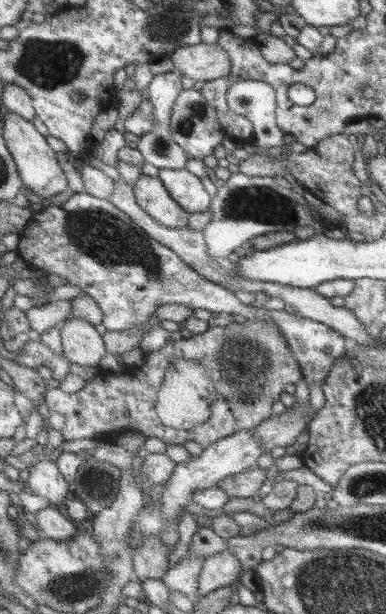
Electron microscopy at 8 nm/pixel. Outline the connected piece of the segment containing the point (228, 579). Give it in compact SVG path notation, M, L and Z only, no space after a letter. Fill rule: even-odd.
M224 551L203 562L200 590L206 596L211 592L233 586L240 579L240 558L232 551Z

